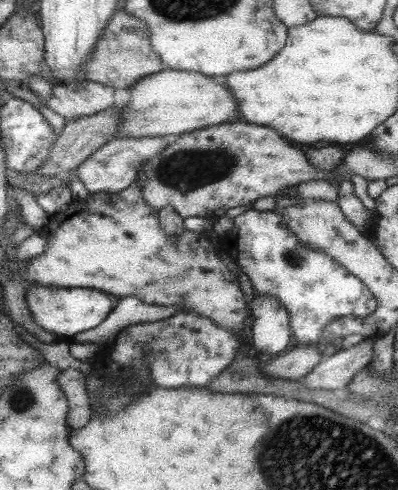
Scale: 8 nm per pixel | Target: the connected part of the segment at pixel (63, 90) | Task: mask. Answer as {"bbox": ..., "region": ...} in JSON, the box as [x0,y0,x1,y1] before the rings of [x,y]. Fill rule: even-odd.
{"bbox":[39,81,115,124],"region":[[[83,81],[77,87],[53,85],[51,98],[39,101],[61,115],[68,124],[71,120],[94,116],[99,111],[115,108],[114,88],[111,85],[99,84],[97,81]]]}

